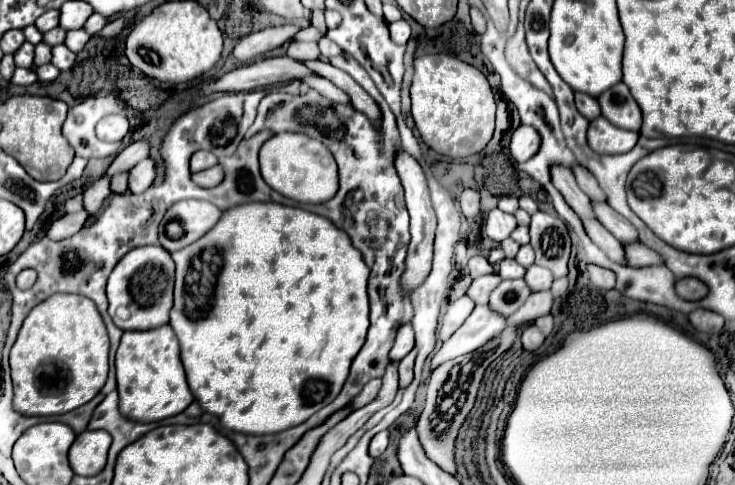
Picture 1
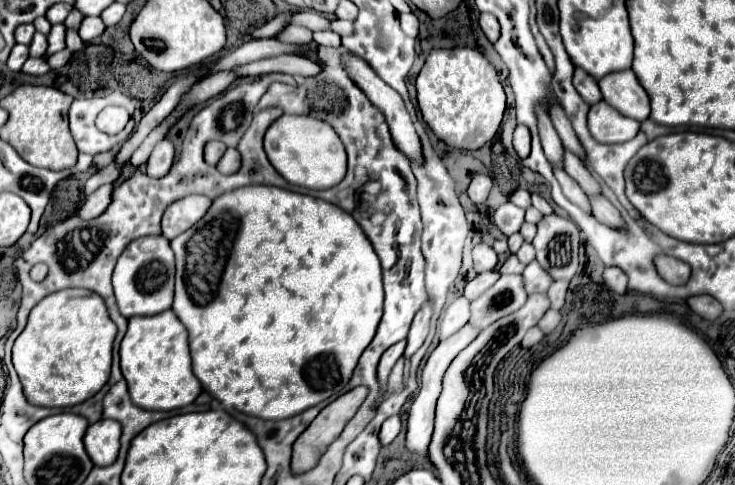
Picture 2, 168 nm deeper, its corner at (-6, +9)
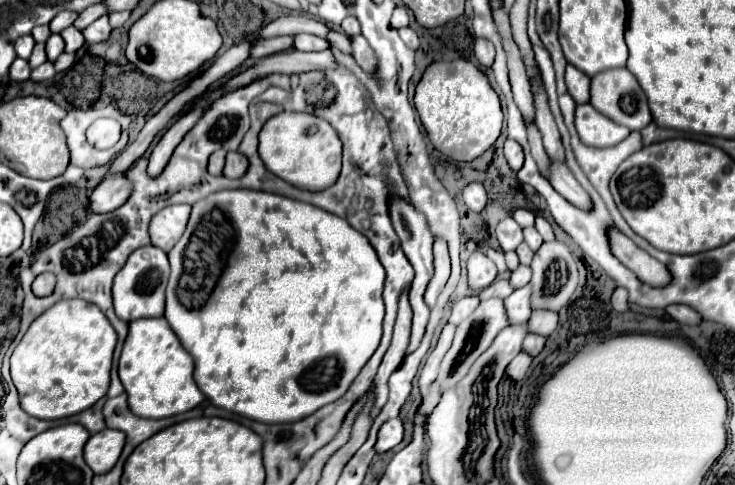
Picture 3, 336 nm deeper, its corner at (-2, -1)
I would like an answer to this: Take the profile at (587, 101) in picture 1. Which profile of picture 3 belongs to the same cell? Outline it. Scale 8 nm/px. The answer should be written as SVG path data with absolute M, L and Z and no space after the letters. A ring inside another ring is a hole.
M566 66L566 88L570 92L570 96L578 102L584 104L590 100L590 78L582 72L576 70L576 66Z

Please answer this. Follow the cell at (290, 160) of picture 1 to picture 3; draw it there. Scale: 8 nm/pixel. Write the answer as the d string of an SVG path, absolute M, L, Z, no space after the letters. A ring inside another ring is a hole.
M280 112L260 130L260 158L268 170L286 182L306 188L324 190L332 186L342 168L342 142L336 130L320 116L306 112Z

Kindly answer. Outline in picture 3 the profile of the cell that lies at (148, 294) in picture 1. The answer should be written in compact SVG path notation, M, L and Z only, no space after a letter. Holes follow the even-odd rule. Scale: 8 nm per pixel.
M144 246L130 254L126 266L116 274L112 294L114 294L114 310L120 320L132 322L136 318L154 318L164 314L164 290L168 284L170 264L166 252L156 246Z

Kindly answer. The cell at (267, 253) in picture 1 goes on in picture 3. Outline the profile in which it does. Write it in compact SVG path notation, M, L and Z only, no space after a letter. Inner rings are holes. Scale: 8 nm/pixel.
M220 190L216 194L210 194L208 198L202 198L192 206L190 212L190 224L188 228L190 236L188 242L182 242L184 238L168 252L172 274L166 288L166 310L164 318L168 320L170 328L186 348L186 352L192 350L192 358L196 362L194 380L200 386L200 390L206 394L206 398L228 412L264 422L264 424L284 424L284 422L298 422L310 414L314 414L318 408L338 400L354 382L354 378L360 374L368 358L376 352L380 338L382 338L382 318L384 318L384 302L382 302L382 286L384 286L384 268L370 246L368 238L348 226L340 216L334 216L326 210L320 210L312 204L298 202L280 194L268 194L262 190Z

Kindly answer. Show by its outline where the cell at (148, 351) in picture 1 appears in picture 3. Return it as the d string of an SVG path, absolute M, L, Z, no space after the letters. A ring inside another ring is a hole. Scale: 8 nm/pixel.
M142 318L130 322L130 332L122 348L118 374L128 394L130 410L142 418L176 416L200 406L206 400L192 376L192 356L182 348L180 340L164 318Z

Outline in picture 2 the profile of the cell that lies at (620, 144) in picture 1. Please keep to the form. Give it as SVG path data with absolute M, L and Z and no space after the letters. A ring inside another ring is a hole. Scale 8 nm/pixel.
M598 102L590 106L588 130L596 138L596 142L618 144L632 140L640 132L640 122L622 116L606 102Z

